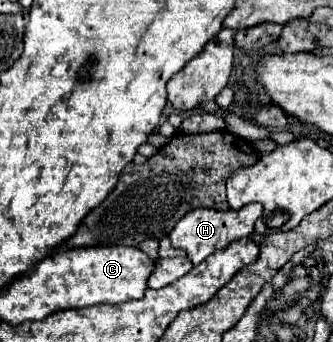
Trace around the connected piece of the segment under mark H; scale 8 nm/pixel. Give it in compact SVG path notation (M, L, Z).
M247 204L239 210L227 210L227 212L219 212L219 210L211 210L211 208L191 210L171 230L171 234L169 234L171 246L185 250L187 258L191 258L193 264L201 264L207 256L211 256L217 250L227 248L233 240L249 236L253 232L255 220L261 216L261 210L263 210L263 206L259 206L259 204Z

